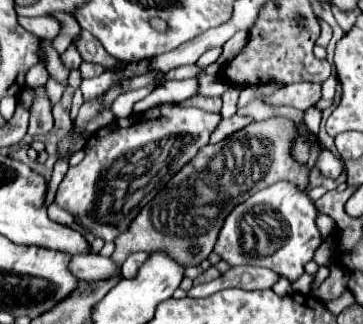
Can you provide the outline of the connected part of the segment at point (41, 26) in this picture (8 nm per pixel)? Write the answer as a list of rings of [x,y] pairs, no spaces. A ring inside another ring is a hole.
[[[19,16],[19,24],[33,32],[35,36],[39,38],[51,38],[55,40],[61,30],[63,30],[63,24],[55,18],[55,16],[37,16],[37,18],[29,18],[29,16]]]

